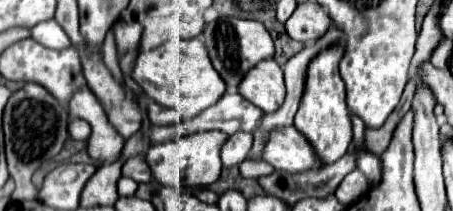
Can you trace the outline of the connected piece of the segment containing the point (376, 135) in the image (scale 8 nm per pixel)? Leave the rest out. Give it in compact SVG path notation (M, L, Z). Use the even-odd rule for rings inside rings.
M411 79L411 81L407 83L405 91L403 91L403 97L401 97L399 107L389 115L389 119L383 123L383 127L379 127L379 129L367 129L367 131L365 131L365 145L367 145L373 153L381 155L381 153L387 149L387 145L389 145L391 137L393 137L393 131L395 131L395 127L397 127L397 123L401 121L401 117L403 117L403 115L409 111L409 107L411 107L415 87L417 87L417 83L415 83L415 79Z

